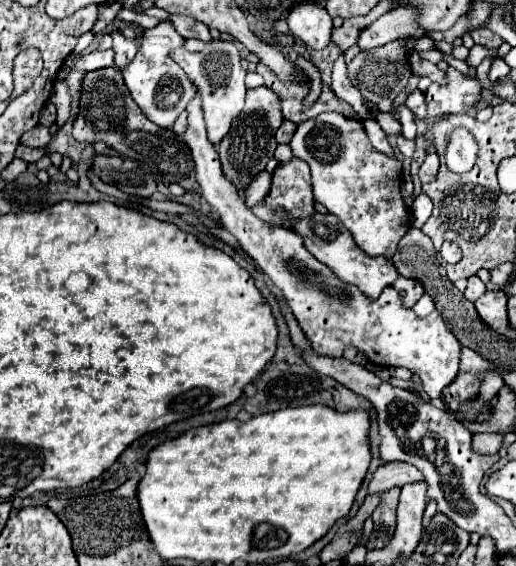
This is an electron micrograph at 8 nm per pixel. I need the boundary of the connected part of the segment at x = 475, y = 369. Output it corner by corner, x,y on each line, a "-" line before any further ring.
462,347
458,377
442,393
446,407
452,409
452,411
458,411
460,403
474,399
480,391
482,377
488,369
492,369
492,363
482,359
476,351

